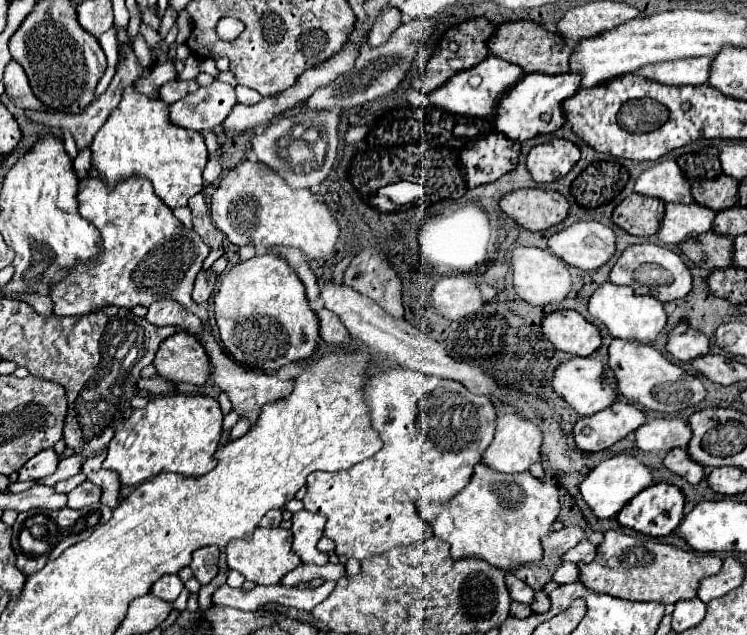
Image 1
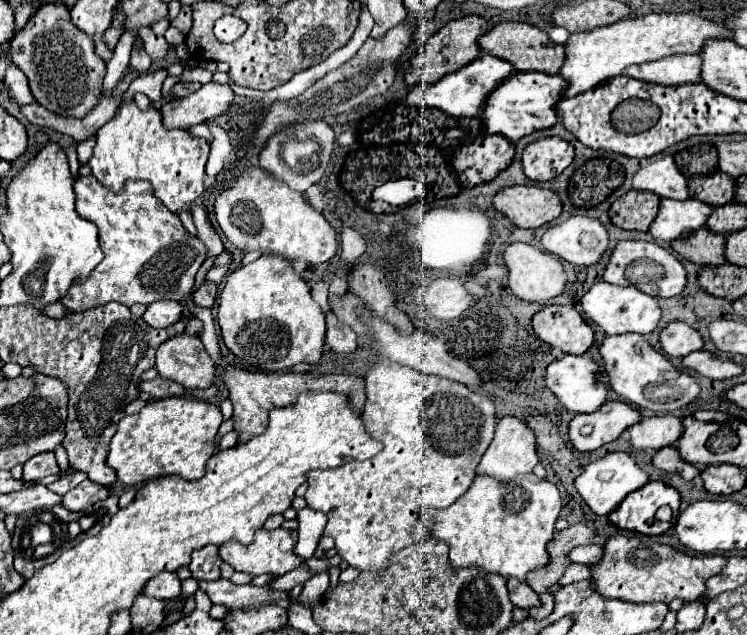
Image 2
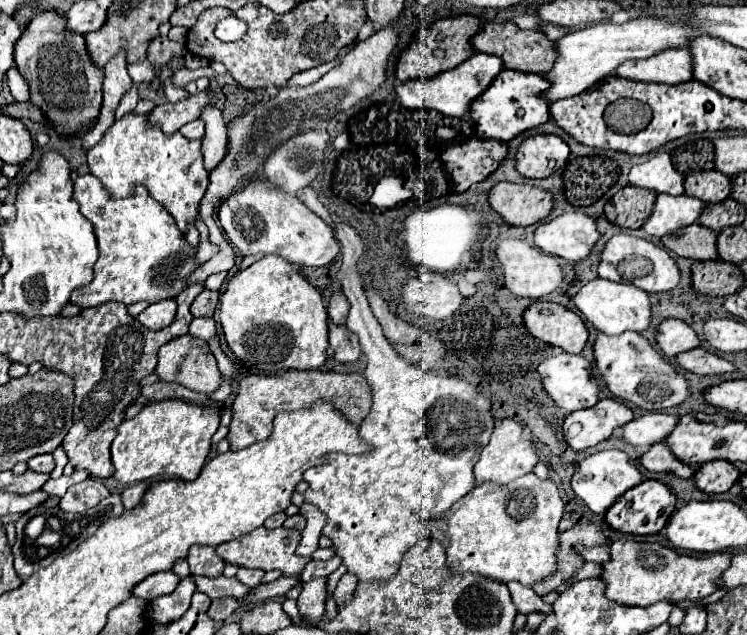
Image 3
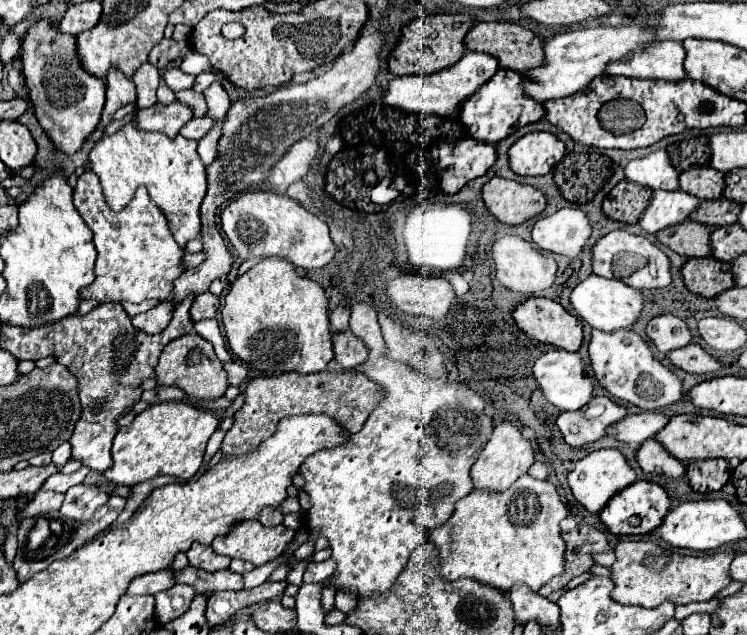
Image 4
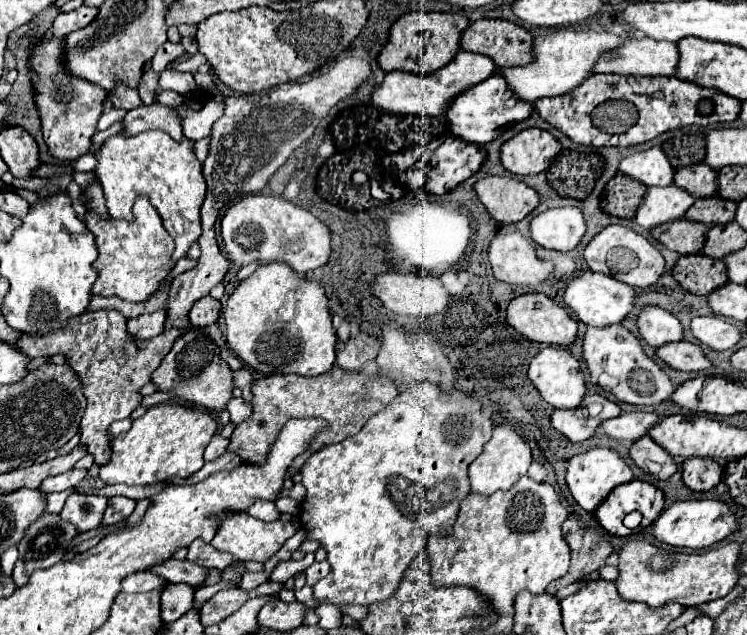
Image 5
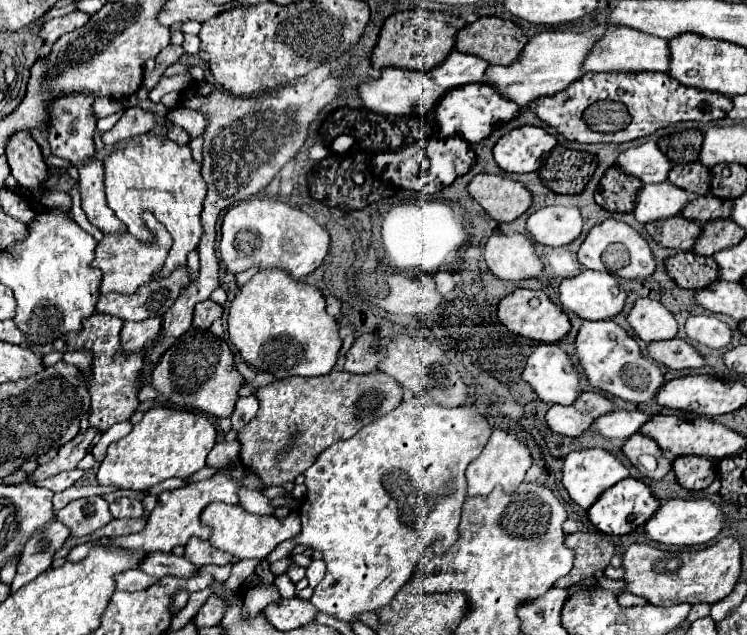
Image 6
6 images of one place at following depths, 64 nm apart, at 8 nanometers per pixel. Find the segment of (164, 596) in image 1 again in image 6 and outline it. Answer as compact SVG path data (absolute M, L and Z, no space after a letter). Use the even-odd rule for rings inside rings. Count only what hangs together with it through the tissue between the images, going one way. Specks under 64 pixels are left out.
M128 570L128 572L122 572L116 576L116 588L126 590L126 592L144 590L144 588L150 588L152 584L156 584L156 578L148 576L142 570Z

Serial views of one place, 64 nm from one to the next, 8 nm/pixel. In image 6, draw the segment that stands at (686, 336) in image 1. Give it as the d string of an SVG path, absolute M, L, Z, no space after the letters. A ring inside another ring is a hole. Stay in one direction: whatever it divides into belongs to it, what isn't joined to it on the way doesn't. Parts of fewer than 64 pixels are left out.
M640 298L628 314L628 322L644 342L676 338L678 324L674 316L656 300Z

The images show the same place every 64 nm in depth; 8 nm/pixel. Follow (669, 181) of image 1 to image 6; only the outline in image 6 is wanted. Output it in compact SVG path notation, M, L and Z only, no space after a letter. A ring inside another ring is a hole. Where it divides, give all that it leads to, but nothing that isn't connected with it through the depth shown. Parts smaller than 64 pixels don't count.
M646 142L638 148L630 148L618 156L622 172L628 172L642 180L644 184L660 184L668 180L672 168L670 160L656 148L656 144Z

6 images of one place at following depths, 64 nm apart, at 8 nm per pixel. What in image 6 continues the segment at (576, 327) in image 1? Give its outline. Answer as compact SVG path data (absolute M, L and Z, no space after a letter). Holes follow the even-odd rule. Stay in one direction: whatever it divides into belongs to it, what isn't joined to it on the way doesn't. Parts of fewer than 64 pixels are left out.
M518 288L514 294L500 300L498 318L510 332L520 334L520 336L530 338L530 340L536 340L536 342L544 342L544 344L554 344L554 342L562 340L572 328L566 312L562 312L542 290Z

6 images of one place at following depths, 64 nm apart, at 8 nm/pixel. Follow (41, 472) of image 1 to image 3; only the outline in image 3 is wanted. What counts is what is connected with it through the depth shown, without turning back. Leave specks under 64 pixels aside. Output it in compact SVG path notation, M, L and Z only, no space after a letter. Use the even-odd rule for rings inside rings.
M40 454L40 456L30 458L28 460L28 470L50 474L54 470L54 458L52 458L52 454Z

